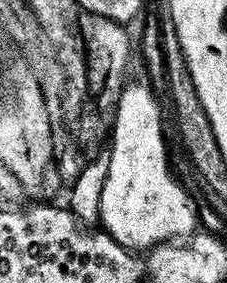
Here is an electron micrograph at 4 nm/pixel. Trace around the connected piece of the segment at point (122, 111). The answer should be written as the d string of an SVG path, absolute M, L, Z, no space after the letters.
M130 82L118 97L113 147L109 151L109 172L103 185L99 216L109 236L120 247L130 249L148 249L169 240L192 236L195 231L193 226L197 223L188 193L173 180L169 172L157 99L148 91L150 88L142 83Z

